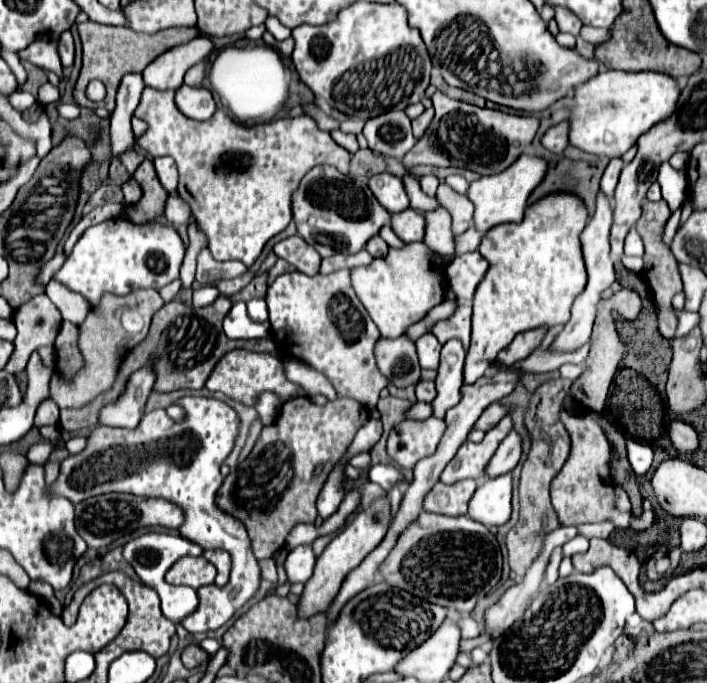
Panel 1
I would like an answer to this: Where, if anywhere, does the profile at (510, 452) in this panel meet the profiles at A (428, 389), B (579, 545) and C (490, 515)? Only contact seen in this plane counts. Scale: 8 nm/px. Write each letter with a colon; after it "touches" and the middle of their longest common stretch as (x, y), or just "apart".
A: apart
B: apart
C: touches (497, 475)

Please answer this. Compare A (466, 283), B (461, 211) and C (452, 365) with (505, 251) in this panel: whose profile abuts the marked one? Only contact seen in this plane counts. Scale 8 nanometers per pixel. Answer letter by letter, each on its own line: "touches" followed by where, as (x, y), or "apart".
A: touches (483, 276)
B: apart
C: touches (463, 366)

